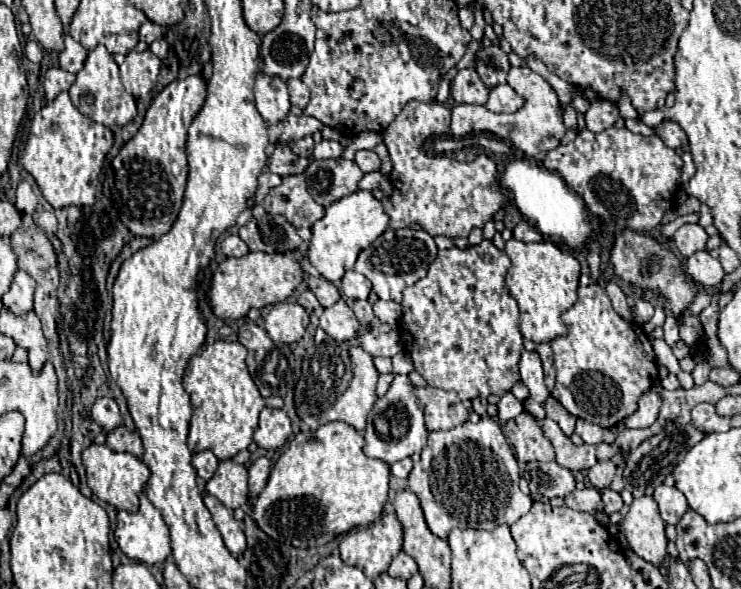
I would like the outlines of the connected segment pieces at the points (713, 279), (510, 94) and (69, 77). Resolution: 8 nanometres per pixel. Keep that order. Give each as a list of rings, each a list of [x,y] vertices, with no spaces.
[[[706,250],[696,252],[686,260],[688,276],[700,286],[718,286],[724,278],[724,270],[716,258],[712,258]]]
[[[498,84],[490,90],[486,108],[492,112],[516,112],[522,106],[522,98],[514,94],[514,90],[508,84]]]
[[[50,68],[46,72],[46,80],[44,80],[44,92],[46,92],[46,100],[54,100],[62,90],[68,90],[70,84],[74,82],[74,74],[66,72],[62,68]]]

